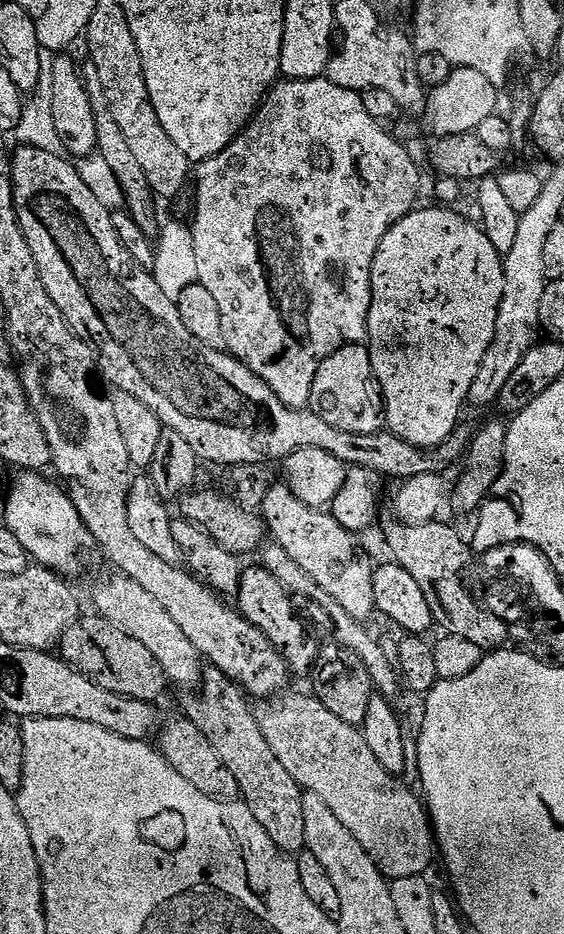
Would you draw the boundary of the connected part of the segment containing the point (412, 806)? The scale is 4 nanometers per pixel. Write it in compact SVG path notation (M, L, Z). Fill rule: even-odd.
M281 694L275 698L263 701L261 708L255 709L258 726L262 726L262 735L266 742L270 742L270 750L282 762L301 788L318 794L326 806L338 817L338 822L354 834L358 846L366 850L366 854L378 866L378 870L385 878L392 882L403 882L406 878L424 876L431 866L432 859L437 859L438 845L432 821L428 815L425 801L416 796L393 773L382 767L382 762L374 758L370 746L366 746L363 731L357 725L342 722L342 718L330 714L326 706L311 694L305 696L288 696Z

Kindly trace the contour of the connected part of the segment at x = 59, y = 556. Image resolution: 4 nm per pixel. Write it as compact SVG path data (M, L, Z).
M21 471L17 476L20 477L9 486L8 497L4 500L3 523L14 534L14 538L18 538L18 542L22 542L22 546L26 546L29 557L37 565L51 568L53 572L65 578L72 578L72 575L80 568L80 551L90 544L88 531L74 506L72 497L55 479L47 480L47 475Z

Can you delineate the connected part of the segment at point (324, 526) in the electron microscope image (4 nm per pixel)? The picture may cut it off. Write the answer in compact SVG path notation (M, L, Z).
M284 482L273 483L270 494L266 494L262 519L271 539L280 544L282 550L286 550L286 554L290 554L290 558L294 558L294 562L298 562L298 566L302 566L302 570L306 570L306 574L310 574L310 578L314 578L314 582L318 582L318 586L322 586L322 590L326 590L326 594L330 594L330 598L334 598L334 602L338 602L338 606L342 606L346 614L350 614L350 618L368 622L377 611L374 600L374 563L360 549L360 544L356 541L359 540L357 533L346 530L346 526L332 517L331 511L306 506L306 502L297 498Z

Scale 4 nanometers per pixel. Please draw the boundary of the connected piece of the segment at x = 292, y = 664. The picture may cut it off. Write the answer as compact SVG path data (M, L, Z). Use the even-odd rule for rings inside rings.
M262 566L255 567L245 567L241 574L238 594L234 597L239 612L251 624L258 626L258 630L262 630L266 638L270 638L270 642L278 650L278 654L282 654L282 658L293 673L311 673L316 663L318 644L308 640L308 632L304 629L303 622L296 617L296 608L292 605L294 600L288 589L284 588L278 578L274 578L274 574L270 574L270 570Z

